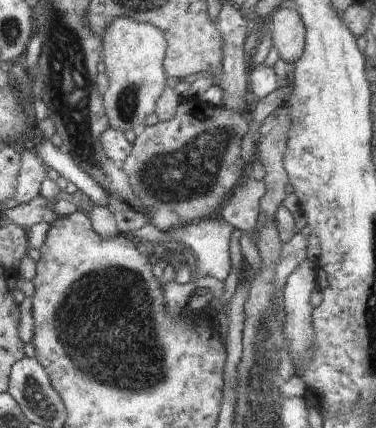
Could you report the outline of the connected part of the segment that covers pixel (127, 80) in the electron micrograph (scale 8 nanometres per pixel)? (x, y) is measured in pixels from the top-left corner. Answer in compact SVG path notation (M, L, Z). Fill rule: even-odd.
M117 17L106 28L102 36L102 56L105 63L105 74L109 77L109 88L102 94L105 116L112 129L124 133L126 130L140 130L145 125L146 118L156 112L157 99L167 86L168 75L163 68L167 41L163 33L153 25L138 23L132 18Z

